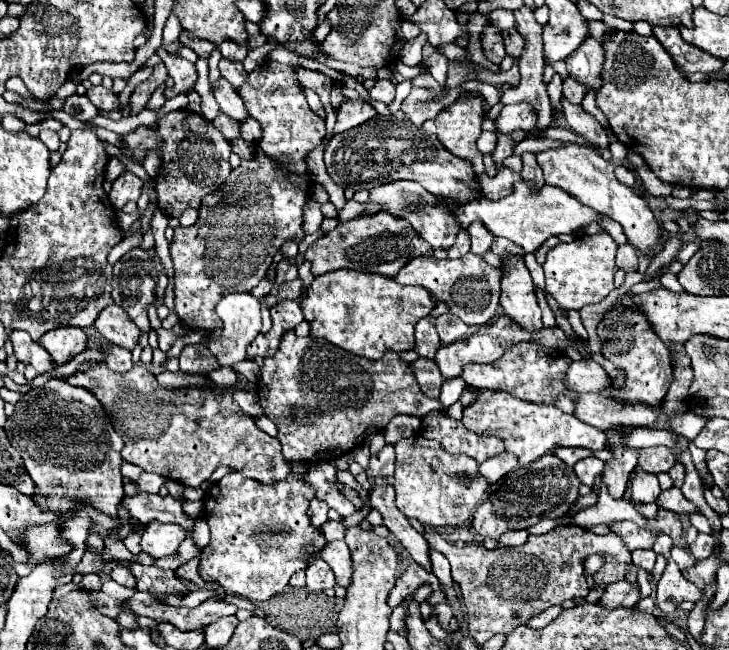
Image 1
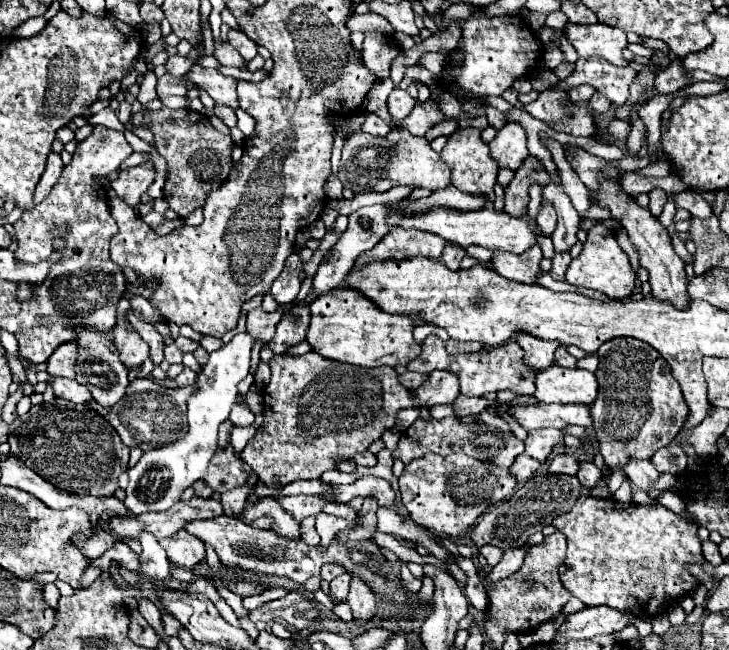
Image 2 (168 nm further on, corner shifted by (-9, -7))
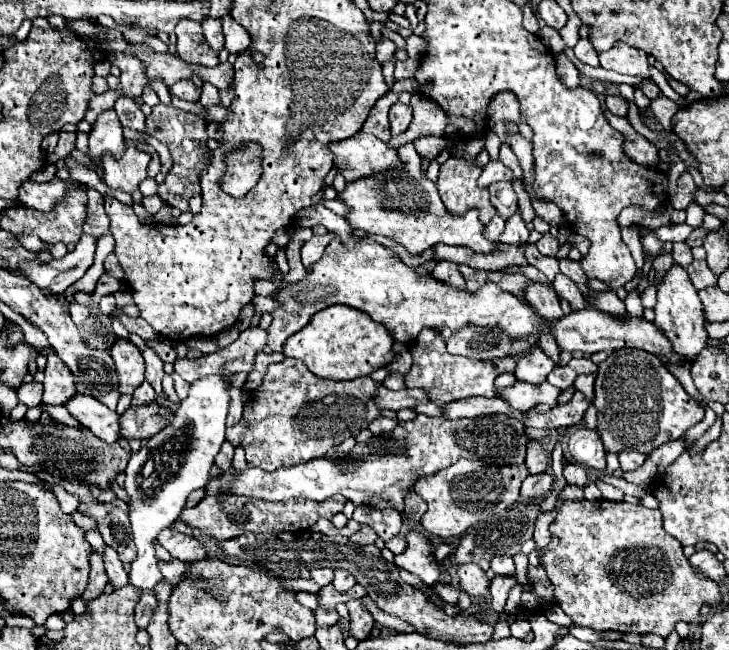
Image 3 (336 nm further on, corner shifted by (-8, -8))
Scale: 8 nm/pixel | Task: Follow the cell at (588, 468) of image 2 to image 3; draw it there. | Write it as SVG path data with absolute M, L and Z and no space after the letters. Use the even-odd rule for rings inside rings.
M576 463L568 465L568 467L564 469L564 477L566 477L566 481L572 483L572 485L580 485L580 487L588 485L588 473L586 473L586 469L584 469L582 465L576 465Z

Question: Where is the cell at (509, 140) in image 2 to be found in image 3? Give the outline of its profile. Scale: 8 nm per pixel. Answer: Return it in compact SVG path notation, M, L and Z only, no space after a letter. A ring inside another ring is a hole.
M500 159L488 161L482 169L482 175L478 177L480 187L488 187L494 181L510 181L512 179L512 169L508 169Z

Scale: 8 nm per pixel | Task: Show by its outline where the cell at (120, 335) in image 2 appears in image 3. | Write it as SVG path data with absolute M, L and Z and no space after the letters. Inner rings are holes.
M116 339L110 355L118 371L120 393L134 393L134 389L144 381L144 357L142 351L130 339Z

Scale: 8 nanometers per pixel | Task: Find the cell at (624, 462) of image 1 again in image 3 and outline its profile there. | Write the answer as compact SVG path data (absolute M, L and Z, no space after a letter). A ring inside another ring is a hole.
M618 349L612 355L608 355L608 359L598 365L594 391L596 391L594 407L598 411L596 431L604 443L606 453L618 455L620 451L632 449L650 455L656 447L680 439L682 433L686 433L704 417L704 407L696 405L696 401L684 391L684 387L680 387L678 379L670 375L668 369L664 369L664 363L656 355L640 349Z

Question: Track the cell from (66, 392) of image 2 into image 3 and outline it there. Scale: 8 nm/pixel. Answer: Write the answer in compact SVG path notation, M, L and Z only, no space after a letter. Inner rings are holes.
M76 393L72 399L68 399L64 403L64 407L82 425L88 425L88 429L96 437L100 437L102 441L106 441L106 443L118 441L118 413L116 411L110 411L96 397Z

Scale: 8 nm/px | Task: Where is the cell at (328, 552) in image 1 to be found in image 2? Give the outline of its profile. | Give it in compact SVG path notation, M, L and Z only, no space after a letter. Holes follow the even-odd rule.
M359 578L351 580L351 588L349 588L349 596L347 596L347 604L351 606L353 618L355 622L369 622L371 618L375 618L377 612L377 602L373 592L367 588L365 582L361 582Z

